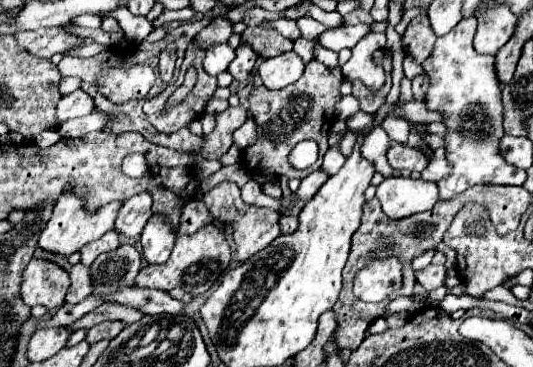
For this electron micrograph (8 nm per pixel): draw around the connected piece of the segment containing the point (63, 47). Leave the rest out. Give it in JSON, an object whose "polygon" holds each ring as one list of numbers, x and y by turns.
{"polygon":[[49,27,37,31,17,31,21,45,39,59,51,59,55,53,63,53,73,45,81,45,85,39,73,37,65,27]]}

